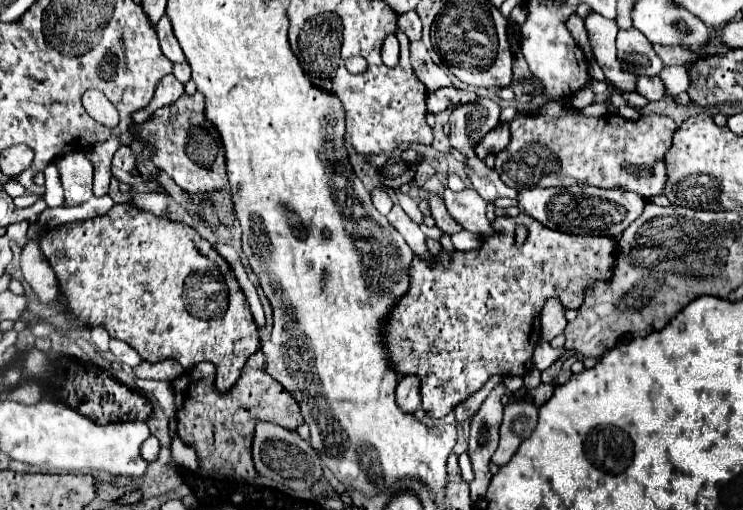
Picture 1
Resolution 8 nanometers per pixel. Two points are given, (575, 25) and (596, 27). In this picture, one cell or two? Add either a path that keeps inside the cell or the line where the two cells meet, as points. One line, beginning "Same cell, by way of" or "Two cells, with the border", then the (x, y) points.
Two cells, with the border (584, 20), (586, 34), (589, 43), (591, 44), (594, 59)

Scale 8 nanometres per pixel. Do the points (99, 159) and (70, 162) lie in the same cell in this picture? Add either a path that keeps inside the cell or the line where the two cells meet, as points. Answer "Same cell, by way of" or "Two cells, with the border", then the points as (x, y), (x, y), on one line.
Two cells, with the border (84, 150), (87, 159), (91, 161), (94, 167), (93, 196)

